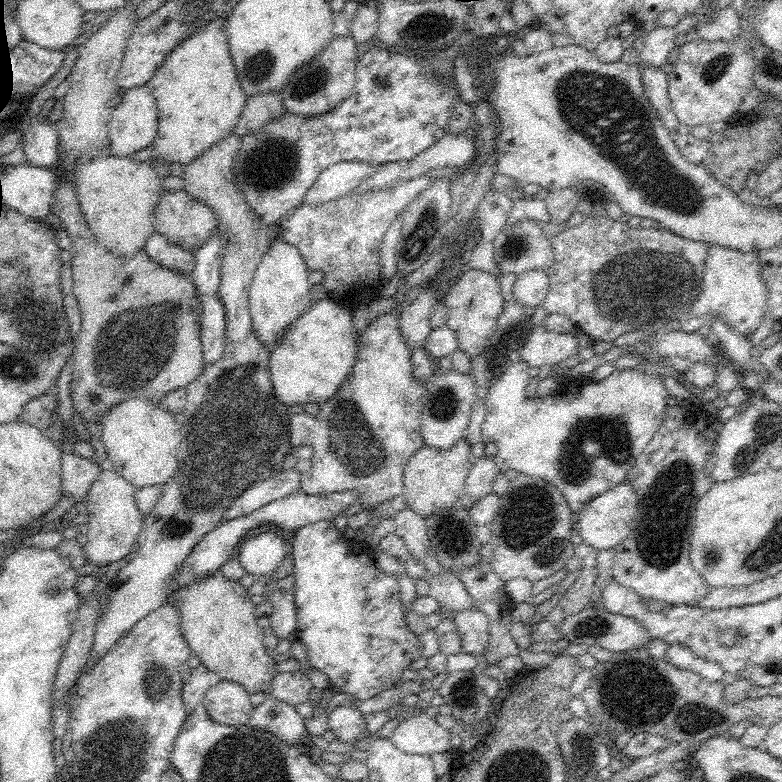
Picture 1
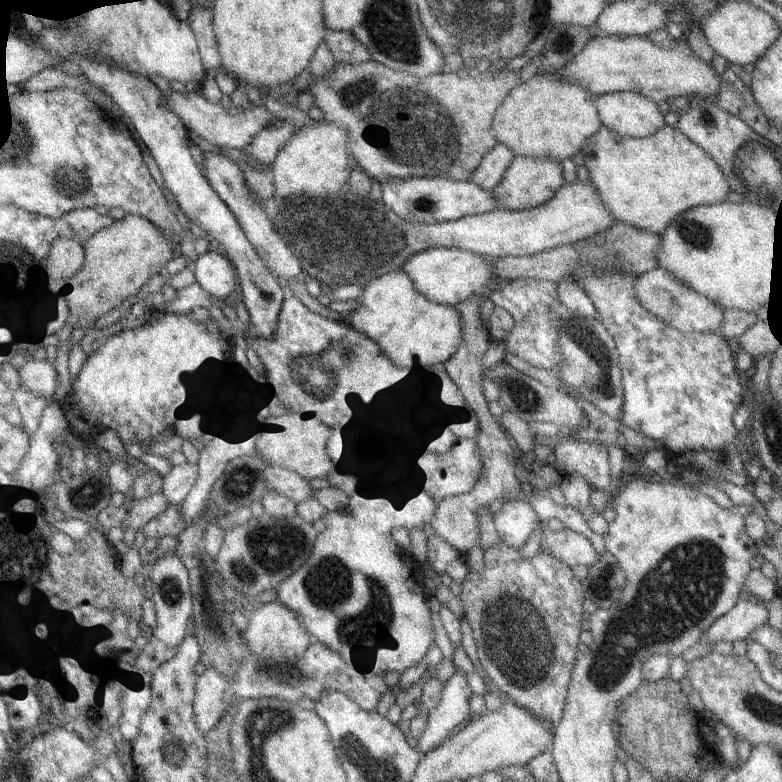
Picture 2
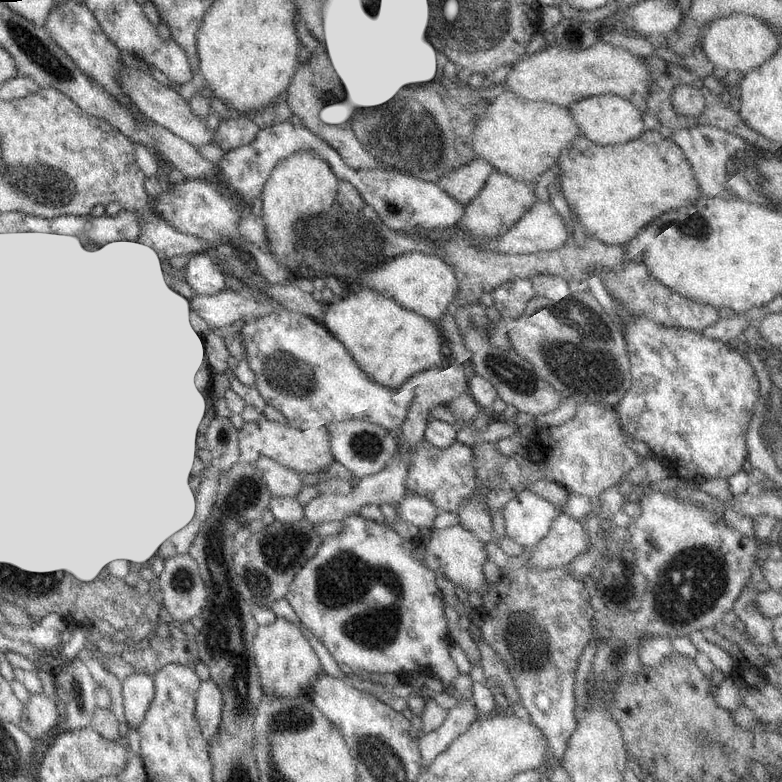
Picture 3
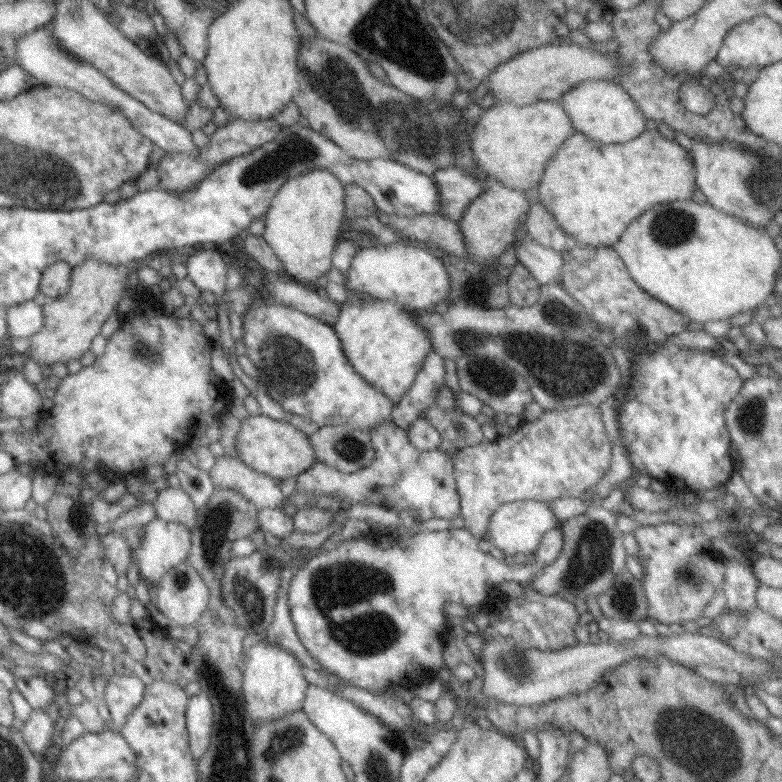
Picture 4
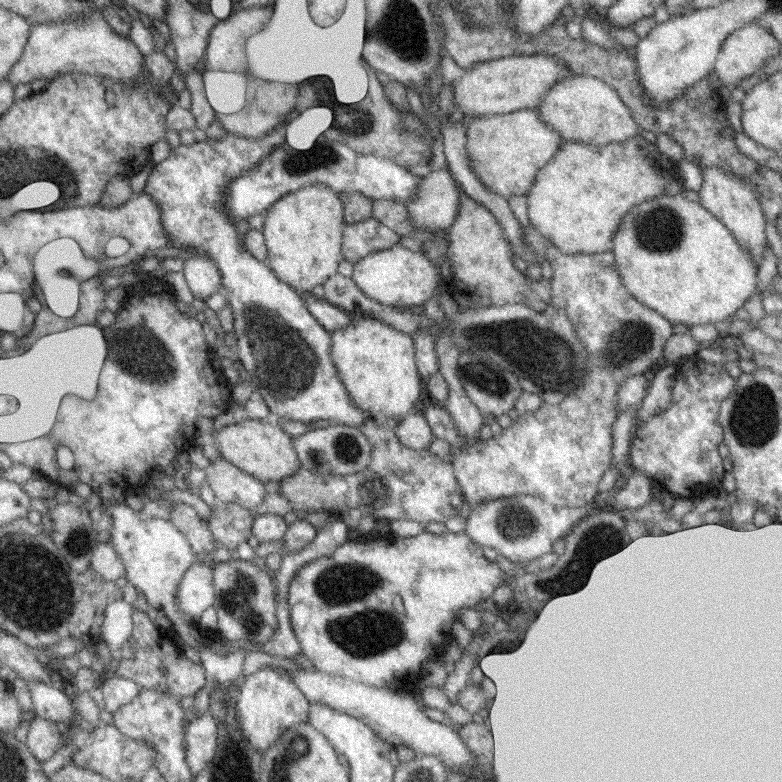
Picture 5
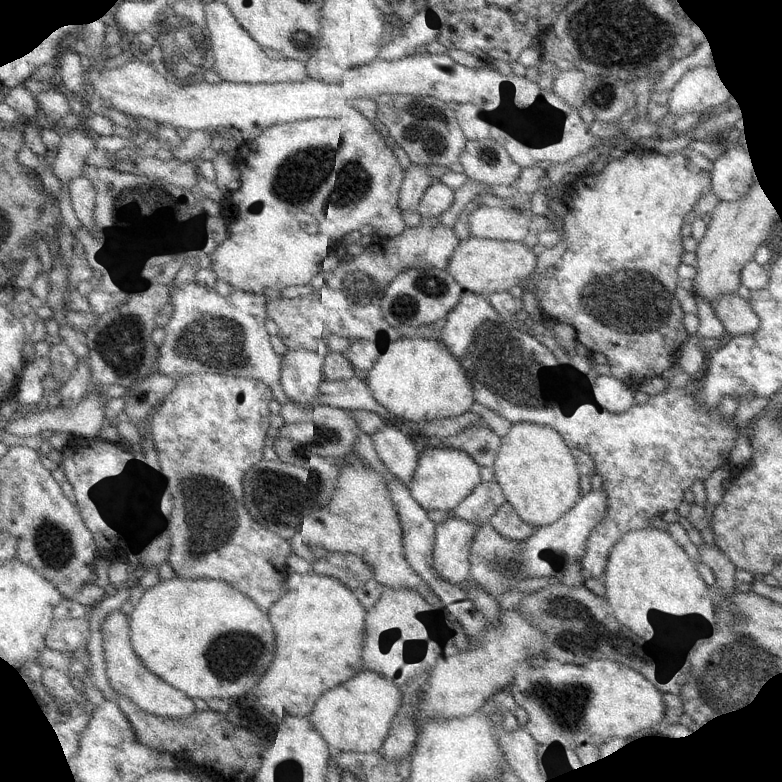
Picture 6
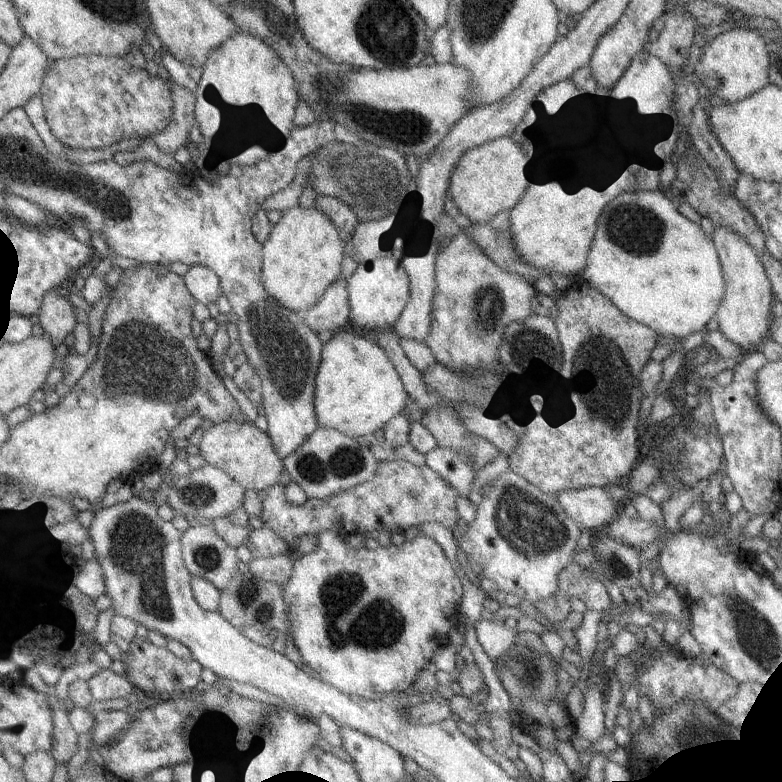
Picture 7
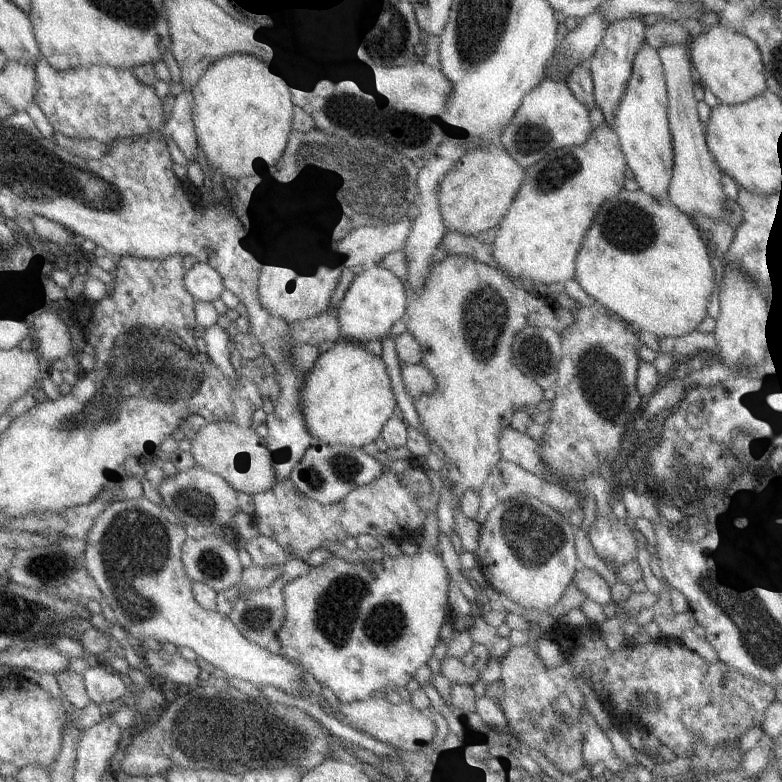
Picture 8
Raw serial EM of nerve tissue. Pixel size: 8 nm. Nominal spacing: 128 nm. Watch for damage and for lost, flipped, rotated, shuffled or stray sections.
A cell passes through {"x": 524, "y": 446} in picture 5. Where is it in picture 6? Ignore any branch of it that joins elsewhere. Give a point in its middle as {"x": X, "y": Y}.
{"x": 210, "y": 429}

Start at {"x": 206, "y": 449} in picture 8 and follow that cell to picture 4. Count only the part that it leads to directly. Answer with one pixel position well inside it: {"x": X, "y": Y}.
{"x": 273, "y": 448}

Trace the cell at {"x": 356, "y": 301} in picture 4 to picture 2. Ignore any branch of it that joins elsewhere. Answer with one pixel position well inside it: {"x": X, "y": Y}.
{"x": 414, "y": 333}

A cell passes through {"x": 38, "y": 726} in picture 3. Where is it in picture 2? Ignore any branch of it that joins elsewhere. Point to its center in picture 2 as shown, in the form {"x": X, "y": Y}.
{"x": 24, "y": 710}

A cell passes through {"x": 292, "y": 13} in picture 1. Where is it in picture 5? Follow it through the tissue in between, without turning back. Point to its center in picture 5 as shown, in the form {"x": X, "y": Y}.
{"x": 674, "y": 258}

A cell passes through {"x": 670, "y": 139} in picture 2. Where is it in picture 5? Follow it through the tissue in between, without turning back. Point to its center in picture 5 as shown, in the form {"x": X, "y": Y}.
{"x": 576, "y": 201}

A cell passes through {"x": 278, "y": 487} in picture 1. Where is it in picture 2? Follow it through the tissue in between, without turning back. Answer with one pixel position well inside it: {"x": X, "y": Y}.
{"x": 227, "y": 181}

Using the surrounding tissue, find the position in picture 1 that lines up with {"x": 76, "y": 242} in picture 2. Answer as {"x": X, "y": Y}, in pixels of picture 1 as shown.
{"x": 219, "y": 694}

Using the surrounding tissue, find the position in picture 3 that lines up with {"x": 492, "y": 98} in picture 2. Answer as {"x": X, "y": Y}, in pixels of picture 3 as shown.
{"x": 483, "y": 103}

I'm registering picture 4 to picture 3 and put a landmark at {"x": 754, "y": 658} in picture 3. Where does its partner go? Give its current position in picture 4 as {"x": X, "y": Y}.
{"x": 745, "y": 663}

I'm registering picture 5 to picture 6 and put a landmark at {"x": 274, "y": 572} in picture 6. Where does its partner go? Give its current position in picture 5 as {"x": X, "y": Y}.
{"x": 573, "y": 289}

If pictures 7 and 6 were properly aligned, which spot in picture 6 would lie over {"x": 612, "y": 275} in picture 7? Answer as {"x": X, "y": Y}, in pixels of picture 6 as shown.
{"x": 245, "y": 602}

